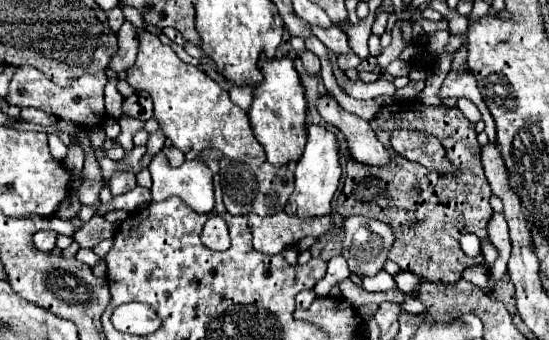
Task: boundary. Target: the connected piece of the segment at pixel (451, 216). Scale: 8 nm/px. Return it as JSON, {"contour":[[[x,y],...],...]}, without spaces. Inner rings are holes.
{"contour":[[[414,99],[392,101],[390,105],[382,105],[378,115],[370,119],[370,123],[372,129],[376,129],[376,135],[382,141],[382,145],[392,155],[390,169],[388,165],[386,169],[374,169],[353,159],[349,160],[346,163],[348,177],[342,187],[340,199],[336,201],[336,211],[342,217],[366,215],[390,225],[390,229],[394,229],[394,247],[390,249],[388,259],[398,263],[400,269],[412,271],[422,279],[454,283],[460,279],[464,267],[485,266],[482,255],[470,259],[462,253],[458,243],[460,235],[464,233],[476,233],[480,239],[484,239],[486,225],[492,217],[492,207],[490,207],[492,191],[482,171],[480,145],[476,141],[474,123],[470,123],[460,109],[426,107],[424,103]],[[398,127],[428,131],[430,135],[436,135],[442,141],[452,165],[460,169],[460,175],[454,179],[432,171],[428,173],[422,165],[406,161],[404,157],[394,153],[390,147],[390,131]],[[408,219],[414,219],[418,223],[410,225]]]}

